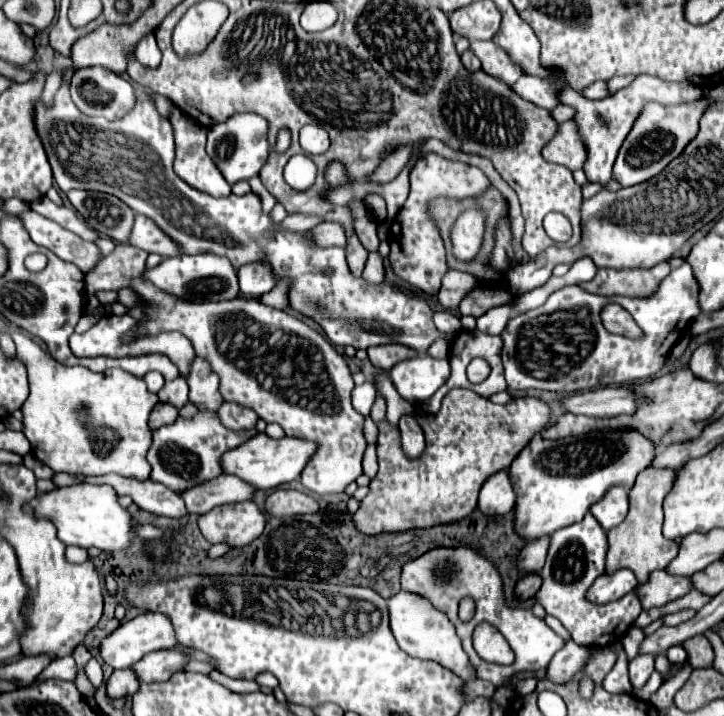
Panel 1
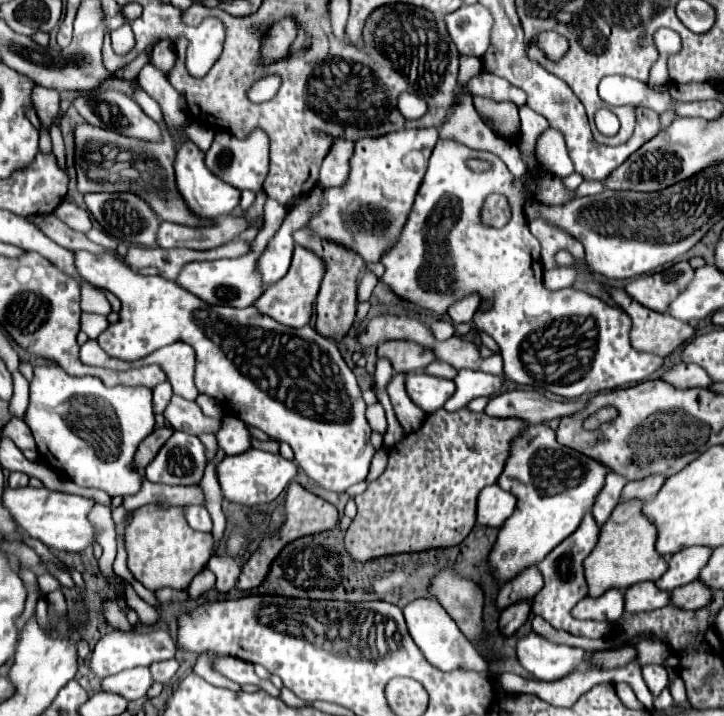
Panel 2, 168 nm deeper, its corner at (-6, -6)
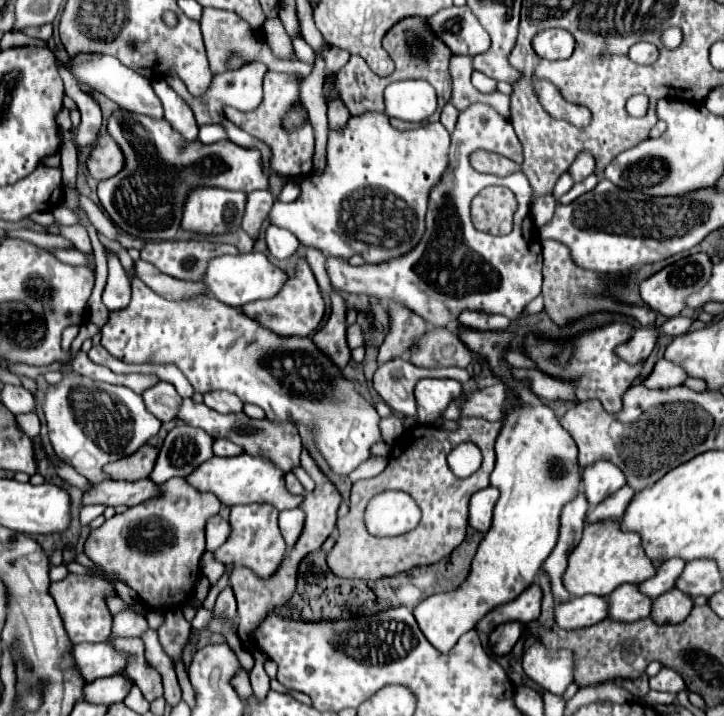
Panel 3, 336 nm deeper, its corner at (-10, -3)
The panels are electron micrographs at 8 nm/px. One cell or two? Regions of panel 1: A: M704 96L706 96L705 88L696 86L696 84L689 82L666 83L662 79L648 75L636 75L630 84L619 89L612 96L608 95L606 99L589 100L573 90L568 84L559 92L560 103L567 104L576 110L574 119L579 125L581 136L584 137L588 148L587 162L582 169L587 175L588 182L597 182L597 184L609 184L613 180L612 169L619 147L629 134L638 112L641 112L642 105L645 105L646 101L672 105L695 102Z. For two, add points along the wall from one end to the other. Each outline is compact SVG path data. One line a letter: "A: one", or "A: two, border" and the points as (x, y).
A: one

